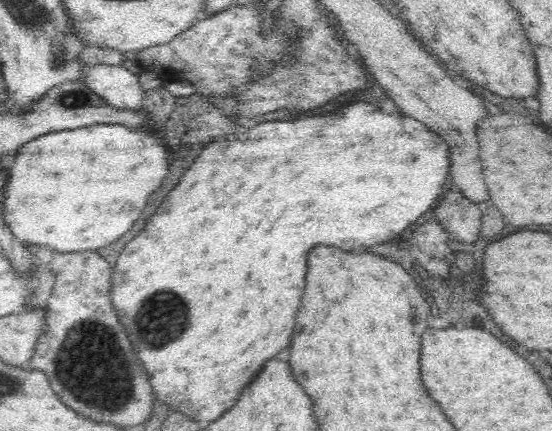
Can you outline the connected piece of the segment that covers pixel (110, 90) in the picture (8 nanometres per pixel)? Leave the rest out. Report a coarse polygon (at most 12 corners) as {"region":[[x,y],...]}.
{"region":[[96,64],[80,78],[112,107],[142,110],[145,91],[125,66]]}

